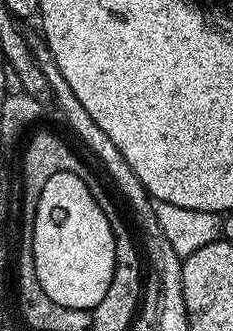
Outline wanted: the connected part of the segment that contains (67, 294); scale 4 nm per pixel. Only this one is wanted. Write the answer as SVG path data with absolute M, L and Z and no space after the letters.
M54 173L44 184L40 193L39 205L32 216L33 239L31 249L34 251L36 277L40 277L40 285L44 285L44 293L52 297L60 305L68 305L72 309L90 311L108 293L108 285L112 285L112 273L116 261L116 245L114 230L96 197L92 197L88 185L76 173Z

